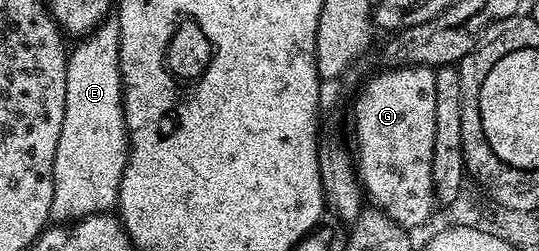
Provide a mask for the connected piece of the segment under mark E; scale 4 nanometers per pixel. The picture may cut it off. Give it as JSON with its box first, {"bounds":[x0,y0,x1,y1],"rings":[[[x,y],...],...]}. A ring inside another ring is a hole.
{"bounds":[50,18,129,222],"rings":[[[106,18],[72,45],[67,62],[67,98],[63,110],[63,130],[59,130],[59,146],[55,146],[55,174],[50,217],[57,222],[72,222],[109,214],[117,207],[119,182],[129,157],[129,131],[125,125],[125,107],[121,89],[119,46],[121,35],[116,19]]]}

